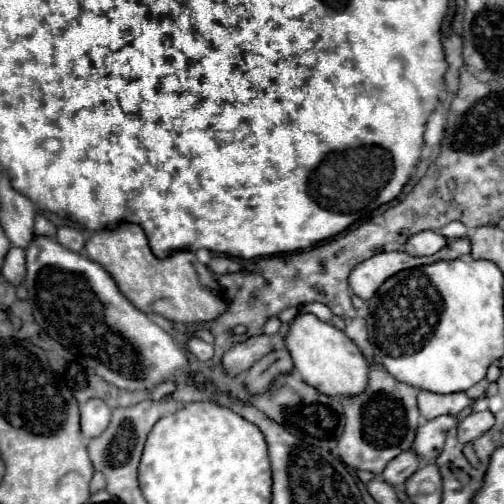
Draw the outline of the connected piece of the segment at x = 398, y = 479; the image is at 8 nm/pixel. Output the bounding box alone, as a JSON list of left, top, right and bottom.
[382,451,420,485]

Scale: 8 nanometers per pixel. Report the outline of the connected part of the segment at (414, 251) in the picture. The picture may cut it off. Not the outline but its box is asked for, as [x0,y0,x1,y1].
[404,231,446,255]

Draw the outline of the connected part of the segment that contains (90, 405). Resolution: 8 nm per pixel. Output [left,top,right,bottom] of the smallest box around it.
[80,399,112,439]

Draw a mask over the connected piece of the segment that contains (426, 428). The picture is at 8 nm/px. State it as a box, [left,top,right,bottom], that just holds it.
[412,415,458,463]

